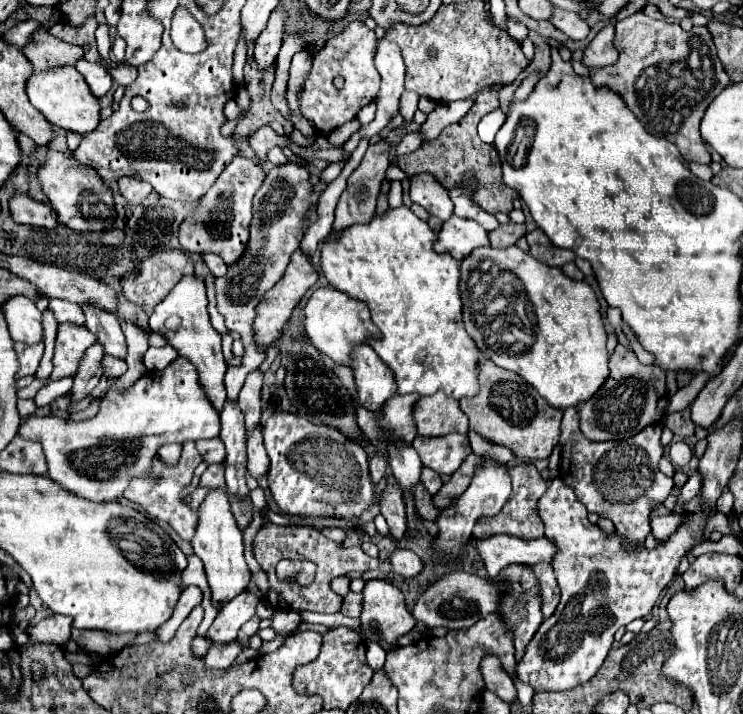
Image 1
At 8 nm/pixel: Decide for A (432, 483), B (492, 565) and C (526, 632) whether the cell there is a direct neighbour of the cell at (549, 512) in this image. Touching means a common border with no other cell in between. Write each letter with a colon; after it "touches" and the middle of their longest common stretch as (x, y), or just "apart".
A: apart
B: touches (554, 546)
C: touches (531, 640)

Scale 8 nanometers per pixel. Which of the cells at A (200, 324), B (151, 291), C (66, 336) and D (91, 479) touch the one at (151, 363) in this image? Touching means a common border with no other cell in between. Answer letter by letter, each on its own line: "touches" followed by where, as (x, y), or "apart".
A: touches (173, 347)
B: apart
C: apart
D: touches (165, 366)

